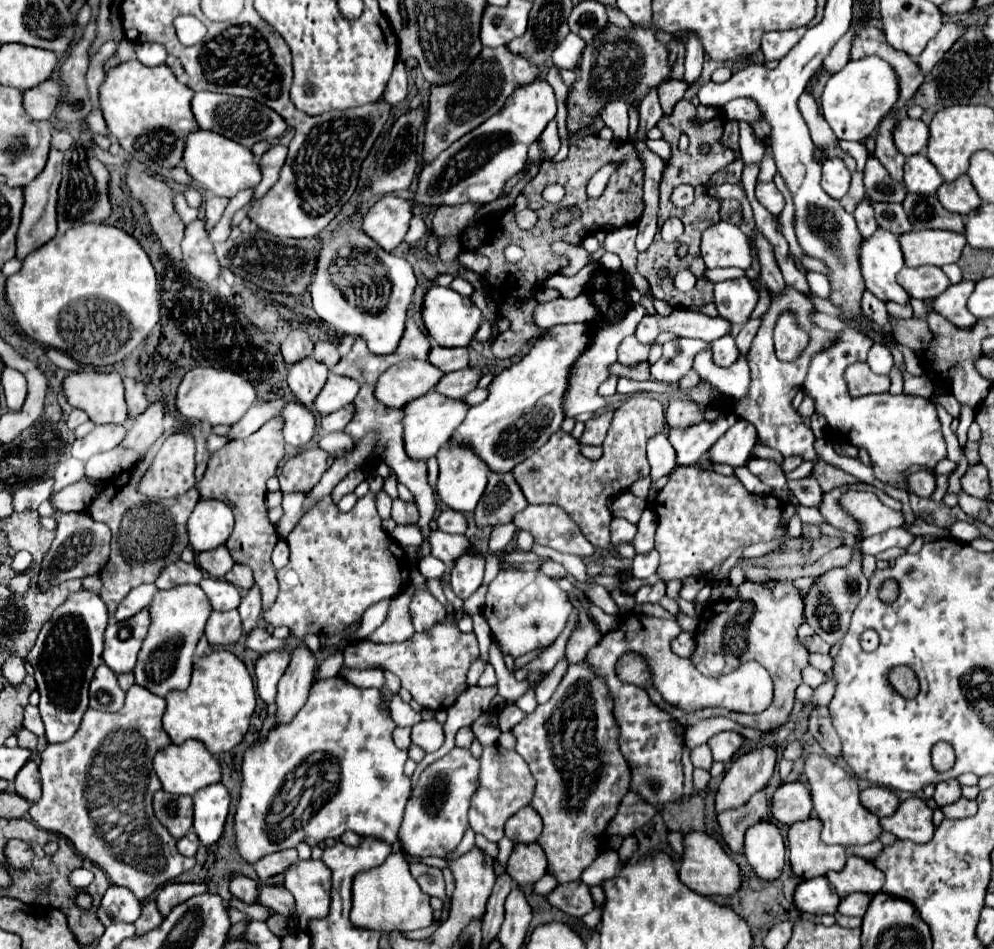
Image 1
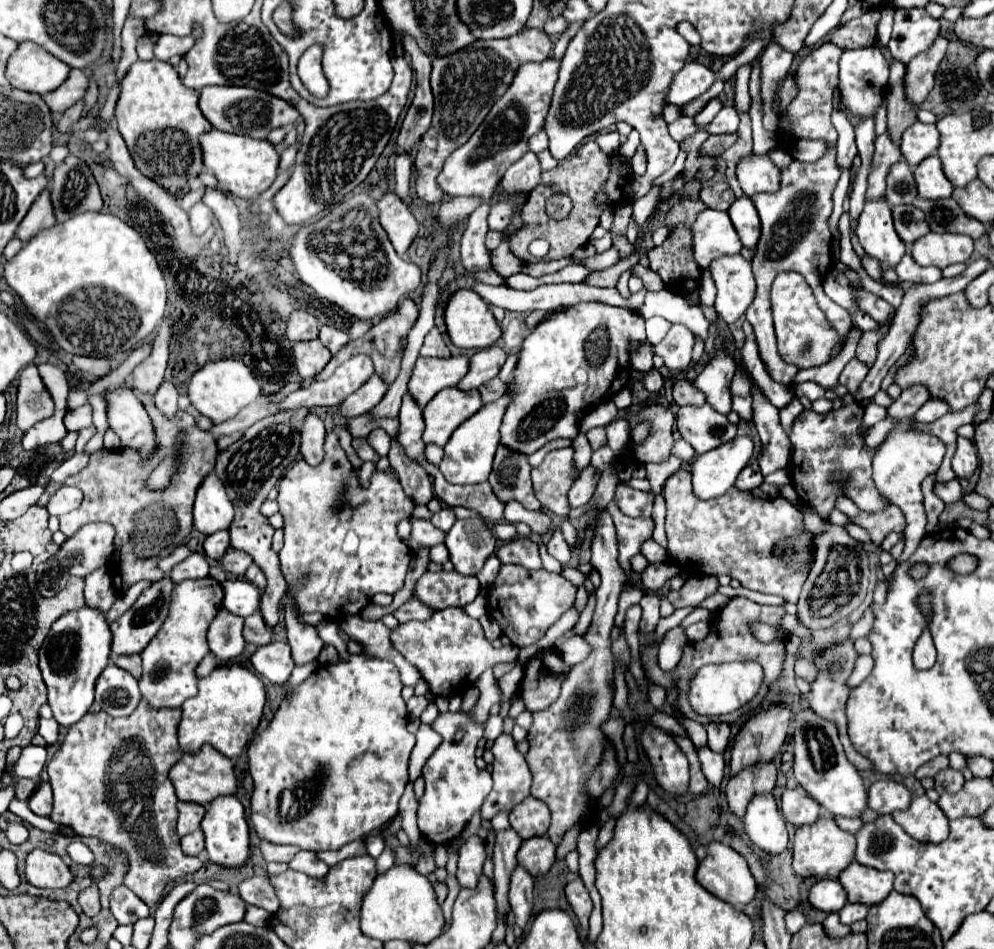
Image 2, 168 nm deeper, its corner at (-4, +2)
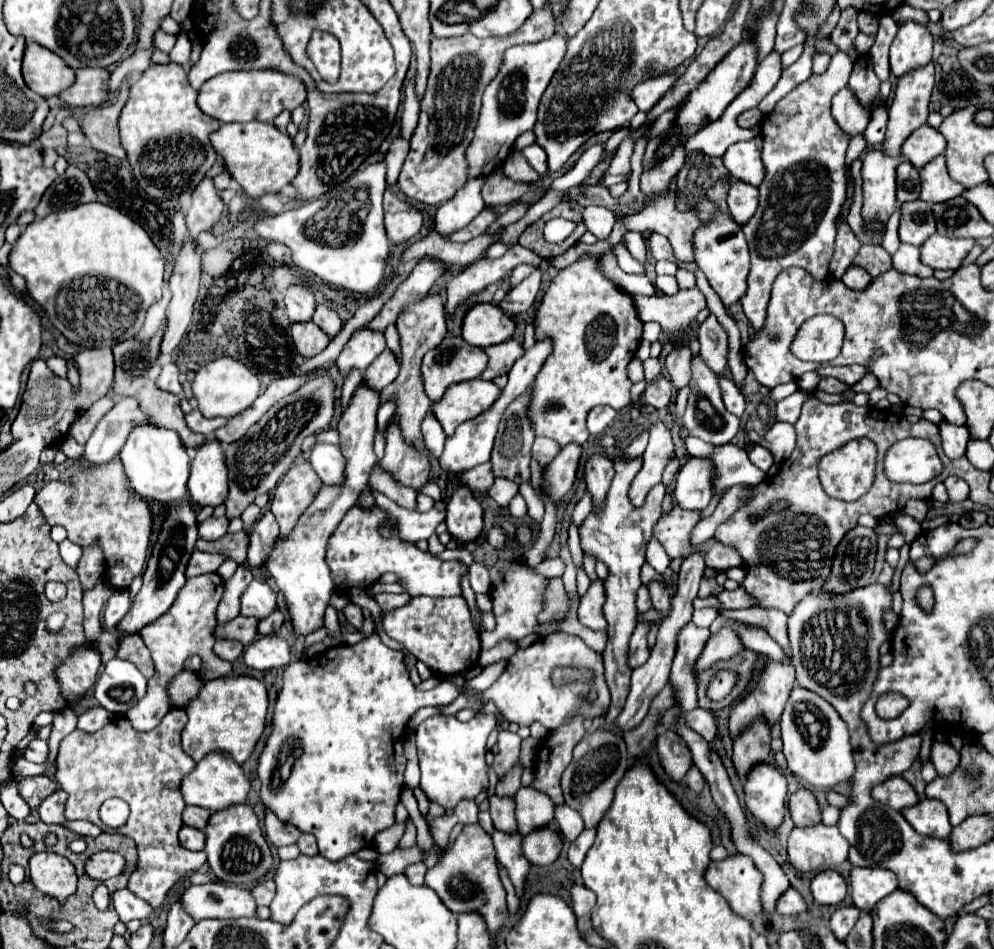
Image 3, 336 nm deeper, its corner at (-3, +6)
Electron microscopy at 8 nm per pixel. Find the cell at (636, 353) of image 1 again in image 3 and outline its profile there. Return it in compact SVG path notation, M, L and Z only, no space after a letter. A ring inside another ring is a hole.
M648 358L648 360L644 362L644 372L646 372L646 380L648 380L648 382L656 380L658 374L660 374L660 362L658 362L656 358Z

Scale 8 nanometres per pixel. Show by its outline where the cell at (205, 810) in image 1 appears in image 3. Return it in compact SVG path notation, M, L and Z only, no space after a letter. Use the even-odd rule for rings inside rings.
M248 804L228 806L212 812L206 826L206 854L208 864L218 880L232 884L248 884L262 878L272 866L272 854L266 838L258 826L258 818Z

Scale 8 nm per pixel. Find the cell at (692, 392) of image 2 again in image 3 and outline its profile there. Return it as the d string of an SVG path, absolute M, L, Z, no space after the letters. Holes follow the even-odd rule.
M678 346L666 356L666 370L676 390L684 388L692 380L692 352L688 346Z

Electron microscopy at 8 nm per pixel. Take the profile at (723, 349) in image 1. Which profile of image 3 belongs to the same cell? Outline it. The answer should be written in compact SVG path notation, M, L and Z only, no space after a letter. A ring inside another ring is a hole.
M720 376L720 390L722 390L722 400L728 412L732 412L734 416L742 416L744 412L744 396L738 390L738 386L728 378L728 376Z

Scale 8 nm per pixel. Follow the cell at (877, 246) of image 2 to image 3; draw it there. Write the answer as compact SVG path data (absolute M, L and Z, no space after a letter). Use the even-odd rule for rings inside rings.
M870 150L862 166L862 218L886 226L896 210L896 166L902 158L888 158L882 150Z

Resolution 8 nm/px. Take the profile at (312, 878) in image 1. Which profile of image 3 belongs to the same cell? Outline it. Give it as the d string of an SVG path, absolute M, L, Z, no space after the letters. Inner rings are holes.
M302 834L298 838L298 848L300 848L300 854L304 856L318 856L318 846L316 846L316 838L312 834Z

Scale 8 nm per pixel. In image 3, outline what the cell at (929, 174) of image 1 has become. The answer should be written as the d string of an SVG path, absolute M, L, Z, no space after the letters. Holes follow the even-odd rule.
M938 156L936 160L928 162L920 170L920 180L922 180L922 190L920 190L920 200L924 202L946 202L950 198L956 198L964 192L964 186L954 182L948 172L946 172L946 162L944 156Z

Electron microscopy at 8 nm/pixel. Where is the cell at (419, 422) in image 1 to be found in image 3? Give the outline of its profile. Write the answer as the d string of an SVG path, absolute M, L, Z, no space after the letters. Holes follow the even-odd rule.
M472 378L448 386L446 394L432 406L432 414L442 424L444 434L452 436L456 426L482 414L500 396L500 388L494 382Z

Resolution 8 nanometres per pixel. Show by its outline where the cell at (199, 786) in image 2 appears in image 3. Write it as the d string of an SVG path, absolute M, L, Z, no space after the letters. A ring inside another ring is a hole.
M212 752L212 754L206 754L200 762L196 762L194 770L182 778L180 790L182 790L186 804L202 806L208 810L222 810L224 806L230 806L236 802L246 802L250 782L246 778L246 774L242 772L242 768L232 760L230 754Z

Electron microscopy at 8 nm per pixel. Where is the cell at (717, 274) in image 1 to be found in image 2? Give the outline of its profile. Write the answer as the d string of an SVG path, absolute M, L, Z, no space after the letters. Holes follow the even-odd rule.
M708 269L701 275L698 290L701 303L707 307L713 307L716 298L716 288Z

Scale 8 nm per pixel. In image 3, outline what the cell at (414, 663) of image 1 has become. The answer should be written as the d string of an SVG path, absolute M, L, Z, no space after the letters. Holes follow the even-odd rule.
M462 596L458 598L412 598L408 606L384 614L386 634L400 642L416 660L424 662L434 676L446 678L462 674L478 664L480 636L470 622L470 610Z

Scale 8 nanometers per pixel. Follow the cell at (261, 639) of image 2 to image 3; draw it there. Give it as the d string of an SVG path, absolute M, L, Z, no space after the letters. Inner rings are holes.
M238 616L232 622L218 626L216 638L232 638L232 640L240 640L244 646L248 646L258 638L258 620Z

